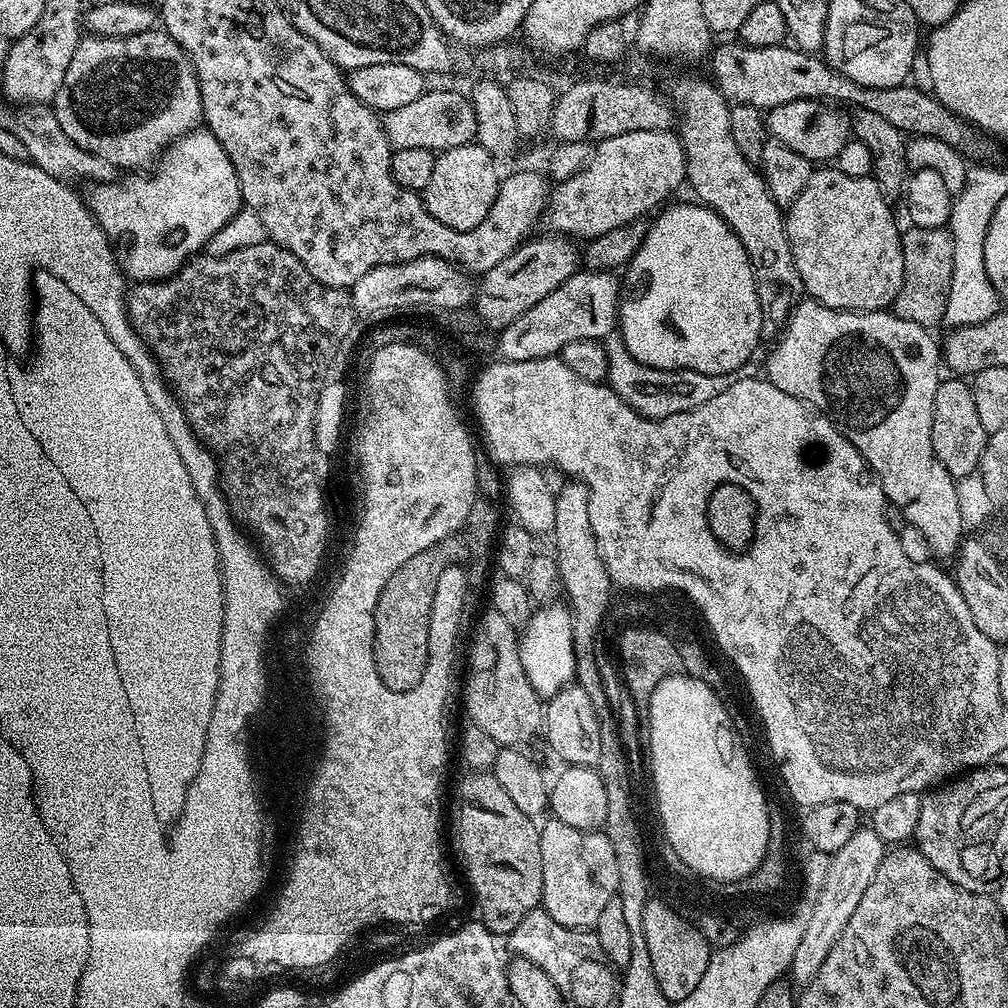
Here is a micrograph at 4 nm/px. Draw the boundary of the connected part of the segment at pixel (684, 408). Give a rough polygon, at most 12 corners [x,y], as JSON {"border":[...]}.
{"border":[[618,330],[604,336],[607,384],[652,420],[689,412],[755,377],[664,371],[638,362]]}

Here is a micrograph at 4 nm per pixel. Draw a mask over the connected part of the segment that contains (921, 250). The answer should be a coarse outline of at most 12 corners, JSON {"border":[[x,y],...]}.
{"border":[[947,227],[903,229],[890,311],[935,329],[954,278]]}

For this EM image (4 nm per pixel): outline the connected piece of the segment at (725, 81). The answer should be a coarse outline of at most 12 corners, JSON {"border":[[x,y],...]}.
{"border":[[795,46],[713,47],[711,79],[761,110],[854,104],[969,161],[993,141],[925,89],[867,88]]}

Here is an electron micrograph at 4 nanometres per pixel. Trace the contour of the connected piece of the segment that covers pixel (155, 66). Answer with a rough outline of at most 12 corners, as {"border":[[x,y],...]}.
{"border":[[163,30],[89,35],[54,111],[70,142],[151,169],[204,114]]}

